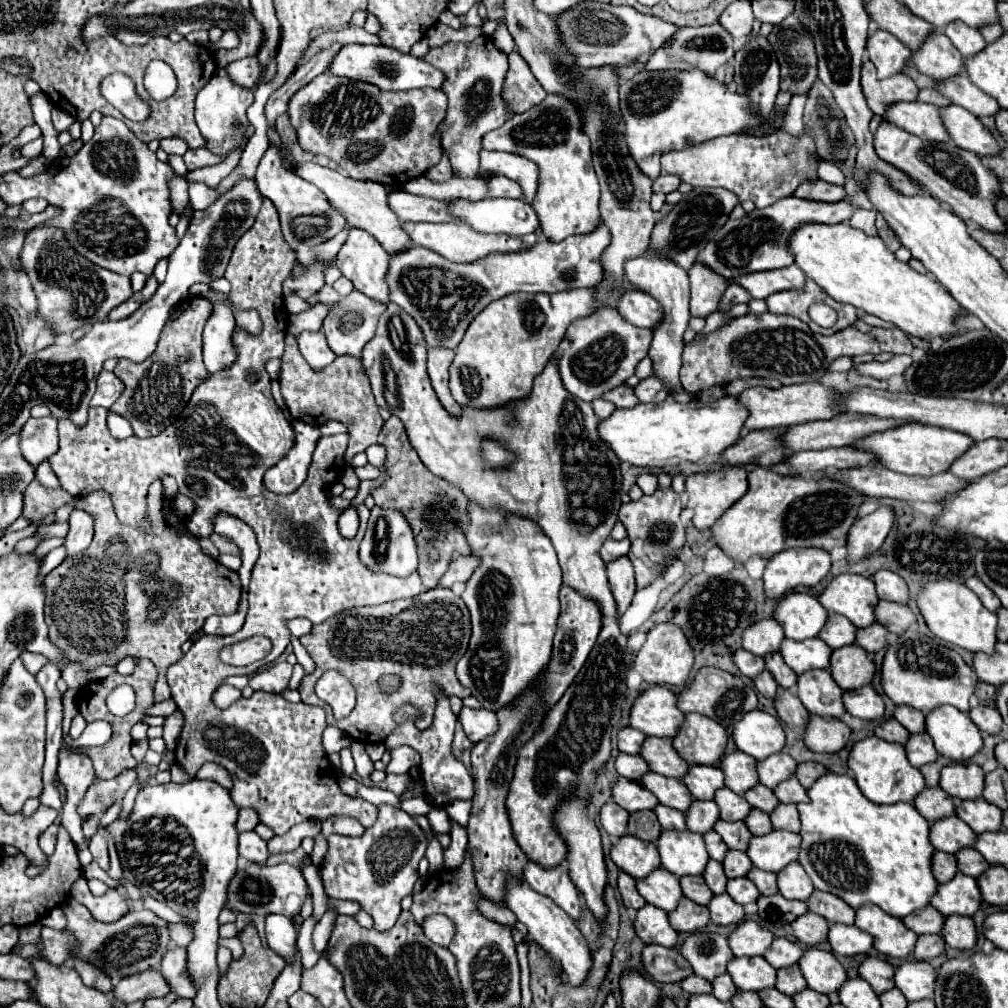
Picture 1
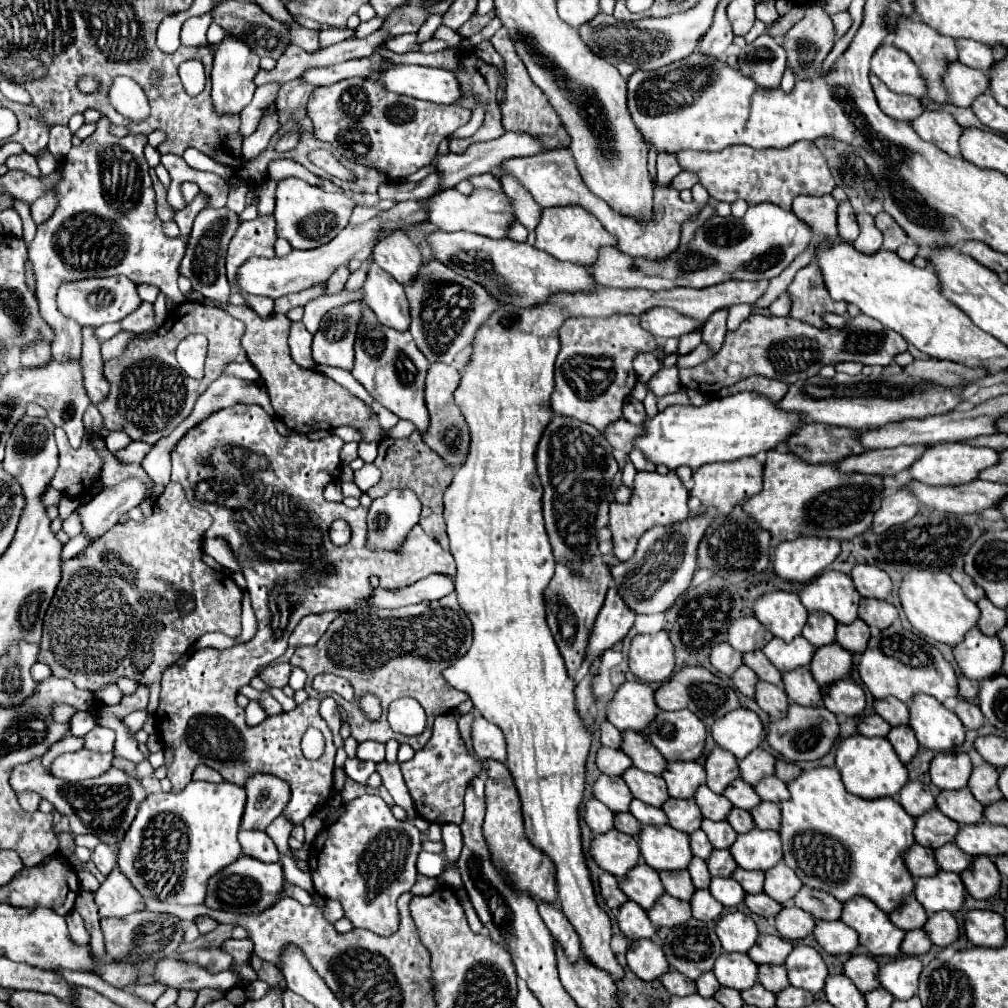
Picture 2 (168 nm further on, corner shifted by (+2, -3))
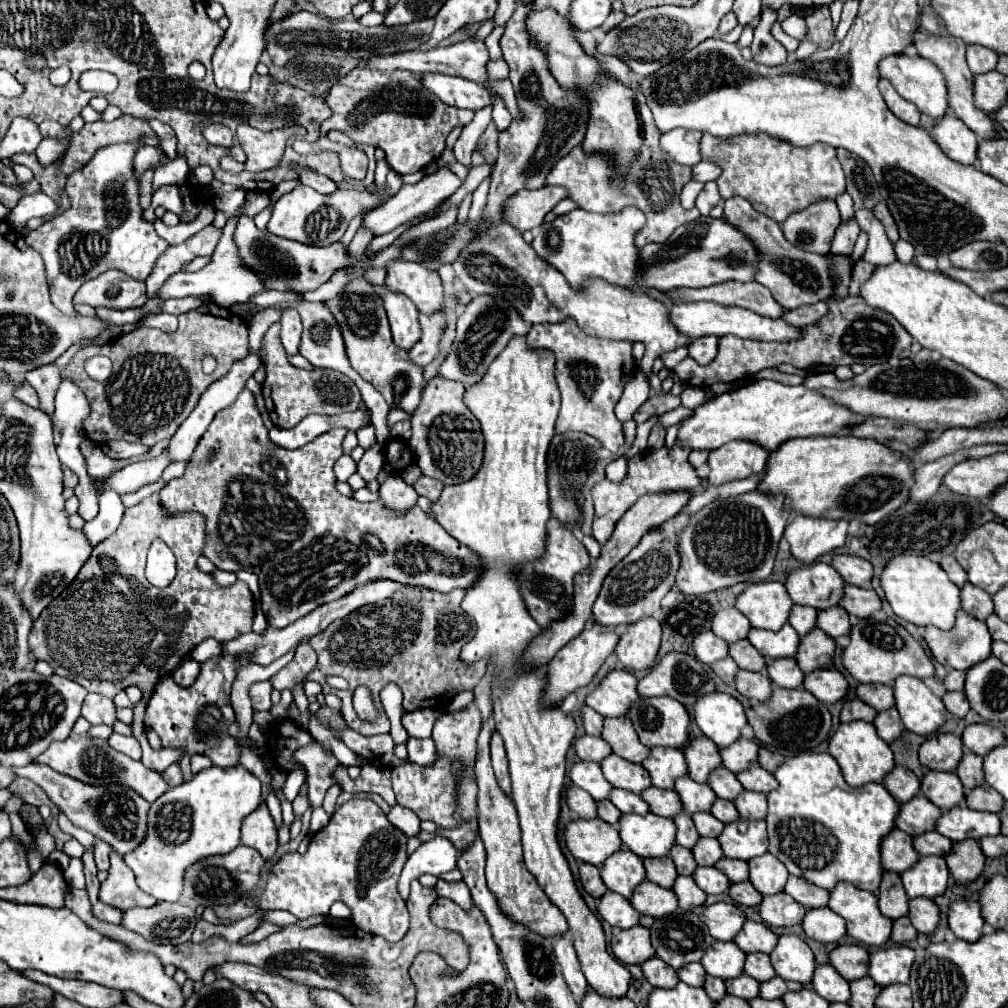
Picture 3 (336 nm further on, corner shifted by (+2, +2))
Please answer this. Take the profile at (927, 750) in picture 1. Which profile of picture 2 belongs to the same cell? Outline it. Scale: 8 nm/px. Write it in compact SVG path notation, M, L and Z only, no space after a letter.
M908 725L892 727L890 733L886 735L886 739L894 747L894 751L896 751L896 755L900 757L902 763L908 763L918 751L918 741L914 739L914 731Z

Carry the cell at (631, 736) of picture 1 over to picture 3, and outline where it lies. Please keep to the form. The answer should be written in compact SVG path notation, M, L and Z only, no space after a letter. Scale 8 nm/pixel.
M584 706L582 712L584 712L584 728L586 728L586 734L600 736L602 734L602 720L604 720L604 716L598 714L596 710L588 708L588 706Z

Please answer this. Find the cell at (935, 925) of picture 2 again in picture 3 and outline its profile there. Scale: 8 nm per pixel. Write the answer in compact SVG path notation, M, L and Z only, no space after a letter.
M914 898L910 900L910 922L914 928L922 934L930 934L940 926L940 910L938 906L928 898Z

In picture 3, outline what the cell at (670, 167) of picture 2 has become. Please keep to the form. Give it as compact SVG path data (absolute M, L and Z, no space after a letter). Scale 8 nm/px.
M676 128L676 130L662 134L660 146L672 162L678 162L678 164L684 164L684 166L694 166L702 160L700 150L698 150L700 138L702 138L702 134L696 132L696 130Z

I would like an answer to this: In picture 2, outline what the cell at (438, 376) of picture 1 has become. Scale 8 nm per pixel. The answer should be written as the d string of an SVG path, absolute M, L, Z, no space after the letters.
M432 363L428 377L426 377L426 407L430 413L430 427L426 433L422 433L424 443L436 451L448 467L460 467L470 449L470 429L466 419L462 417L462 411L454 403L454 391L460 385L460 373L452 365L442 365L442 363Z

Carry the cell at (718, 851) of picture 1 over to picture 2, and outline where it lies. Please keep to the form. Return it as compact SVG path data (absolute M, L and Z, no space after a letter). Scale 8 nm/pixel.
M696 829L690 833L690 849L692 849L692 855L700 857L700 859L708 859L710 857L710 841L706 839L706 833L702 829Z

